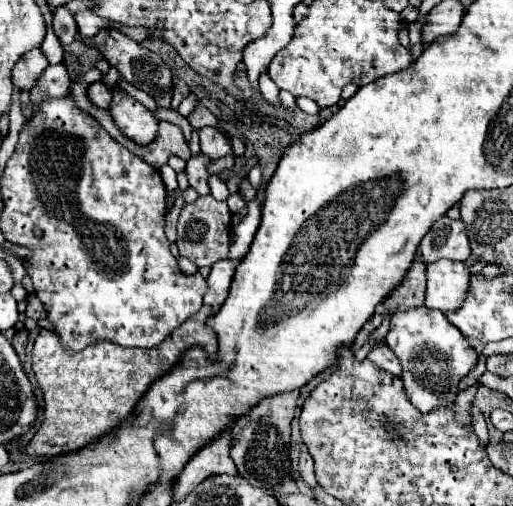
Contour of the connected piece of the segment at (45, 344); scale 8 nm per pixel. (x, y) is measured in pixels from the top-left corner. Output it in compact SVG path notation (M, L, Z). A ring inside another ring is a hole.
M203 312L195 314L193 318L183 322L177 330L173 330L157 348L121 348L113 342L103 340L103 342L97 342L97 344L85 348L85 352L77 352L73 356L69 356L61 348L61 342L57 340L57 334L53 330L41 330L35 340L35 346L33 346L33 372L39 382L39 388L43 390L45 412L43 412L43 422L41 422L39 430L35 432L33 440L25 446L25 452L29 456L51 458L51 456L67 454L69 450L79 450L85 444L97 440L101 434L105 434L111 428L125 422L131 416L135 404L147 392L147 388L179 362L183 350L197 344L197 346L203 346L207 350L207 354L213 358L217 354L217 338L215 338L213 328L207 326L207 322L205 322L207 316L209 314L203 314Z

